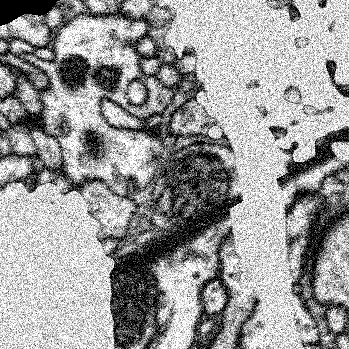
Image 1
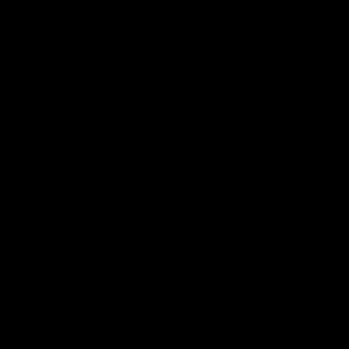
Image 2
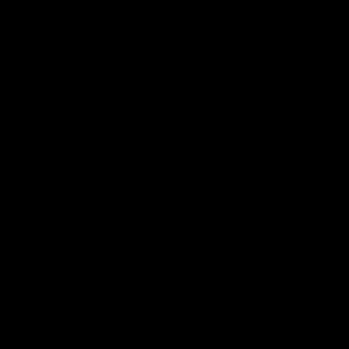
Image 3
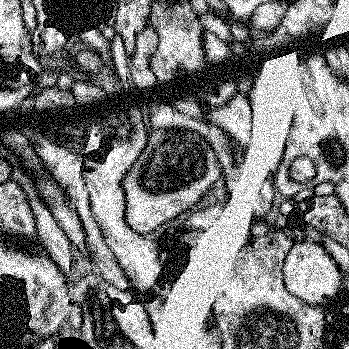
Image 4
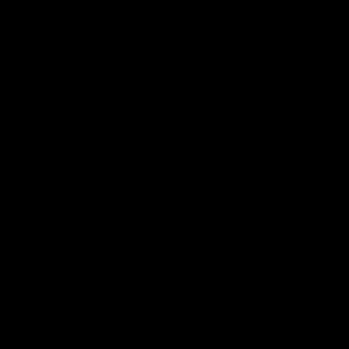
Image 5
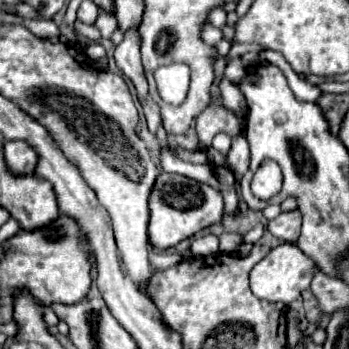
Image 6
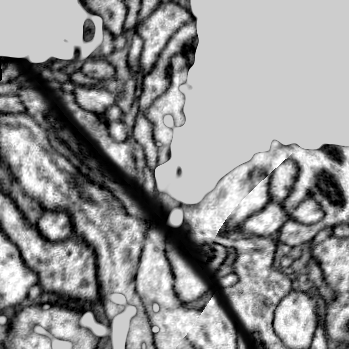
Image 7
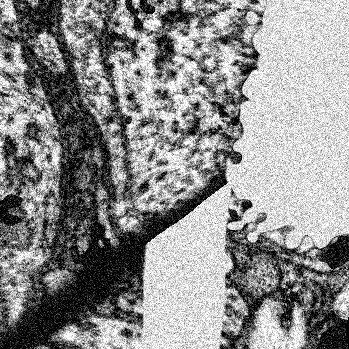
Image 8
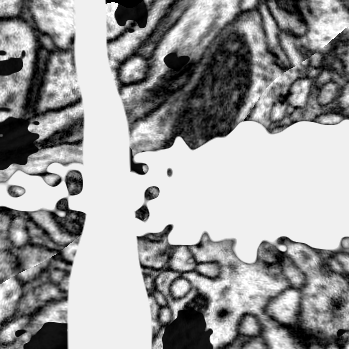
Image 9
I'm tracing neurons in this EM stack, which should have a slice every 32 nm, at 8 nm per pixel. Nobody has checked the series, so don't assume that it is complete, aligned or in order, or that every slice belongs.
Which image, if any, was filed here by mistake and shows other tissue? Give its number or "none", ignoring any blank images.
8

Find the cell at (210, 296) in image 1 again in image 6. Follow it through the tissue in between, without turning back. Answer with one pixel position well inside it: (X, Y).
(24, 159)

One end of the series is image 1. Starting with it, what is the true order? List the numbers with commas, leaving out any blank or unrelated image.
1, 7, 9, 4, 6

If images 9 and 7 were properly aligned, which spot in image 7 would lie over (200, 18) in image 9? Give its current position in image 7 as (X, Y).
(24, 148)

